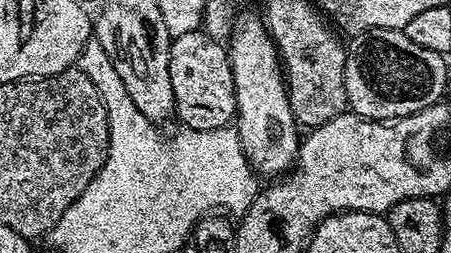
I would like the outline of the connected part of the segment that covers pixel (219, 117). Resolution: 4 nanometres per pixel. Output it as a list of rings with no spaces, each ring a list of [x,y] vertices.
[[[204,31],[171,40],[171,91],[175,91],[175,117],[186,129],[211,131],[226,128],[237,112],[237,88],[228,48]]]

